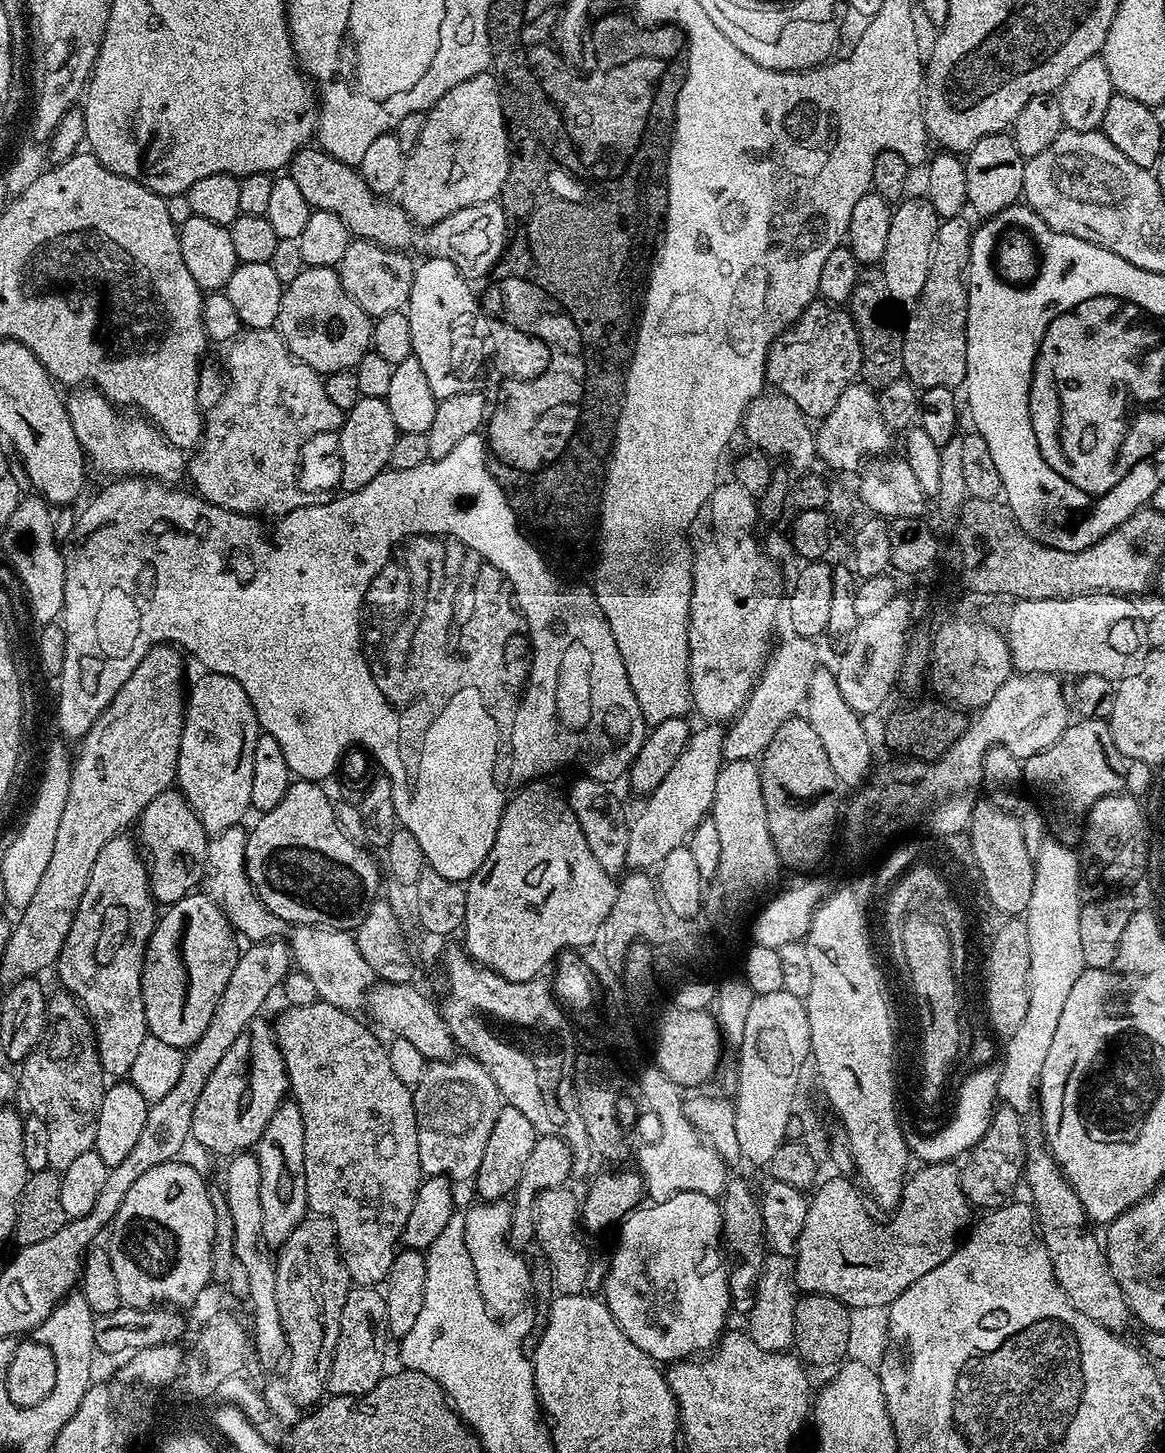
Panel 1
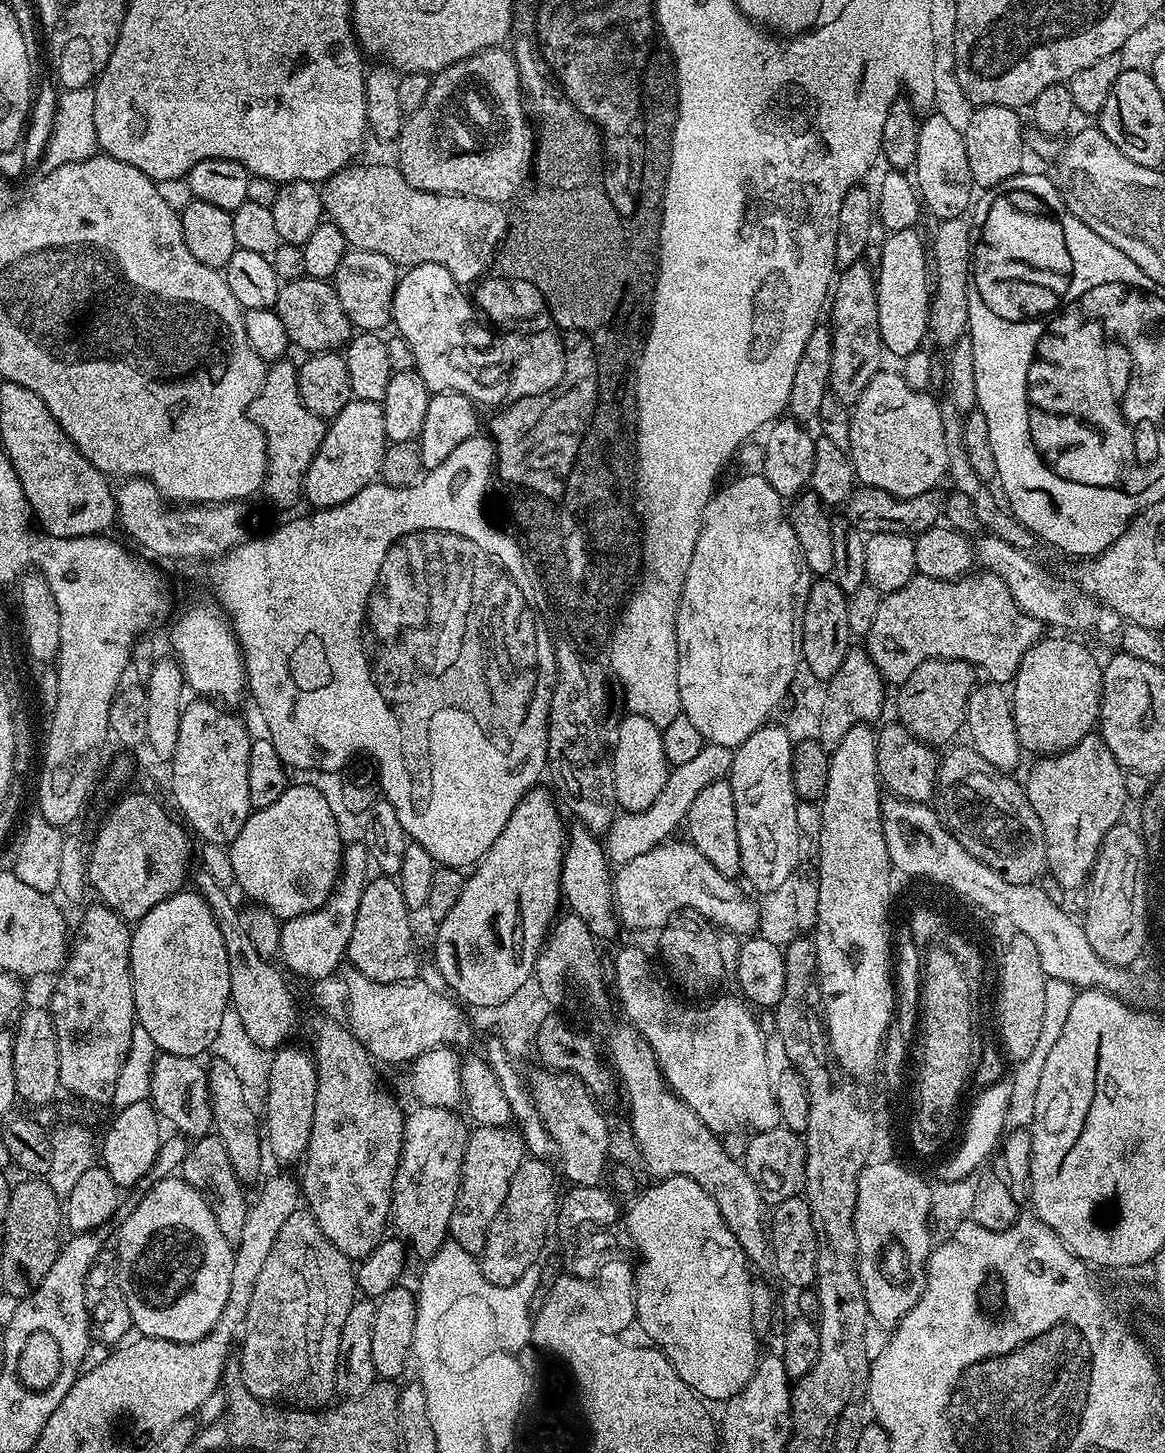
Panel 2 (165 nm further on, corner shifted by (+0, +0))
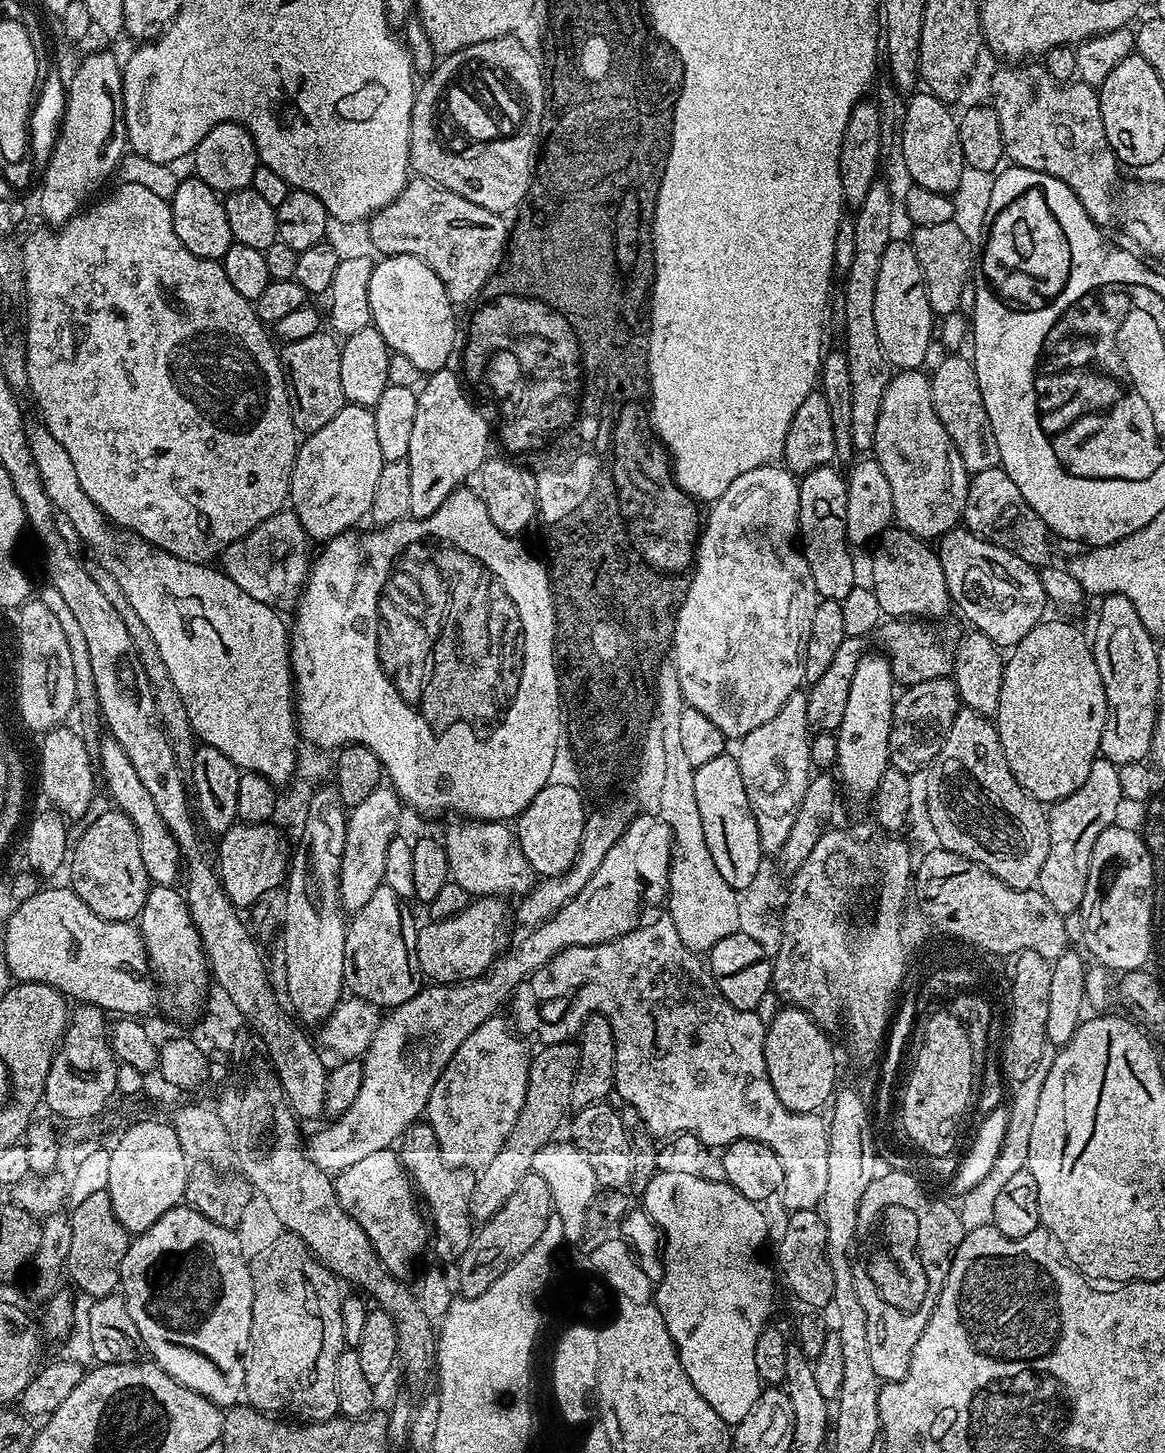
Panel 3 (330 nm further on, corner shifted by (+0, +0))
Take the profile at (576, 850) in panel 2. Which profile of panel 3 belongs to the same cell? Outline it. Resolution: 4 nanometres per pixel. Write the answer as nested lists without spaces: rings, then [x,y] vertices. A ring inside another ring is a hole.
[[[549,782],[524,807],[515,821],[514,831],[520,839],[522,854],[526,854],[526,862],[530,862],[537,877],[560,877],[571,868],[583,840],[588,816],[589,813],[584,810],[584,796],[572,784]]]

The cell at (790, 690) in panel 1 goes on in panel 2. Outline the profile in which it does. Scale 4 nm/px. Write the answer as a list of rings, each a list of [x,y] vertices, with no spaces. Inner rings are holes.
[[[705,743],[697,757],[675,765],[667,776],[666,784],[650,808],[638,812],[619,813],[604,834],[605,852],[609,861],[616,866],[633,861],[640,854],[653,848],[655,844],[667,841],[679,825],[688,817],[690,803],[705,789],[710,782],[725,779],[732,768],[731,749],[717,744]]]

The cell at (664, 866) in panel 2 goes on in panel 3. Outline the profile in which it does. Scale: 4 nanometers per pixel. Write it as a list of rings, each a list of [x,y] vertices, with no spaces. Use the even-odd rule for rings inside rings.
[[[642,814],[637,815],[629,824],[628,828],[625,829],[624,833],[618,838],[616,844],[614,844],[610,851],[608,851],[606,858],[603,858],[602,864],[598,866],[598,870],[595,870],[593,877],[586,882],[585,888],[582,889],[572,901],[565,905],[564,908],[560,909],[555,916],[551,919],[545,920],[545,922],[539,926],[533,927],[531,931],[527,933],[529,936],[517,946],[516,952],[509,951],[506,955],[497,959],[496,963],[493,964],[483,976],[479,976],[476,980],[465,980],[463,984],[433,983],[431,986],[421,987],[420,992],[414,998],[410,998],[410,1002],[402,1002],[402,1006],[391,1009],[391,1011],[381,1019],[380,1025],[377,1026],[377,1032],[373,1036],[373,1040],[362,1055],[364,1069],[362,1070],[362,1086],[358,1086],[358,1098],[354,1098],[350,1110],[346,1110],[341,1116],[335,1117],[335,1119],[329,1123],[332,1124],[329,1128],[324,1128],[321,1132],[314,1133],[310,1138],[309,1136],[307,1137],[306,1151],[310,1162],[314,1162],[314,1165],[318,1166],[319,1170],[326,1173],[339,1174],[345,1172],[350,1166],[354,1166],[354,1162],[362,1162],[362,1158],[370,1158],[370,1154],[378,1154],[378,1150],[392,1148],[393,1145],[400,1140],[401,1136],[404,1135],[404,1132],[425,1115],[430,1094],[434,1090],[434,1086],[438,1082],[442,1070],[448,1065],[450,1058],[454,1058],[458,1046],[462,1046],[462,1042],[466,1042],[466,1038],[470,1038],[470,1034],[474,1034],[474,1030],[478,1030],[478,1026],[482,1026],[487,1020],[491,1020],[493,1016],[497,1015],[497,1013],[501,1011],[500,1007],[502,1007],[503,1004],[505,1007],[505,1005],[511,1001],[512,993],[515,992],[516,987],[518,987],[527,976],[534,974],[542,966],[546,966],[546,962],[550,962],[550,960],[557,956],[562,950],[573,948],[574,946],[594,946],[595,944],[605,944],[611,940],[616,940],[620,936],[624,936],[627,932],[634,931],[642,920],[642,917],[640,917],[640,899],[644,899],[648,904],[663,905],[665,903],[666,897],[669,893],[668,871],[672,867],[673,855],[674,839],[670,826],[666,826],[664,821],[659,818],[653,818],[652,821],[648,821],[646,817],[642,816]]]

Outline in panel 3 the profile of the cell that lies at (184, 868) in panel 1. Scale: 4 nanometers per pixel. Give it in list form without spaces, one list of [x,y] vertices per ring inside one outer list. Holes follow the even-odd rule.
[[[111,810],[112,812],[104,812],[101,816],[96,816],[88,824],[88,829],[81,834],[80,837],[75,837],[74,847],[70,852],[70,868],[72,864],[72,881],[70,881],[70,887],[72,891],[78,894],[78,898],[82,898],[82,902],[86,902],[86,906],[90,906],[90,910],[94,910],[94,914],[98,914],[102,918],[107,920],[122,920],[125,922],[132,922],[137,919],[142,910],[142,906],[146,902],[148,897],[148,890],[150,887],[150,881],[146,874],[146,866],[142,863],[142,850],[138,846],[138,830],[134,830],[134,822],[130,822],[130,818],[126,818],[126,814],[119,810]]]

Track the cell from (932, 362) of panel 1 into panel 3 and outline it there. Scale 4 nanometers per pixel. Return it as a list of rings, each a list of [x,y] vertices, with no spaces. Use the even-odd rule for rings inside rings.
[[[942,222],[942,226],[913,227],[911,231],[910,243],[924,275],[924,289],[932,315],[946,317],[957,311],[962,288],[973,275],[974,246],[953,222]]]

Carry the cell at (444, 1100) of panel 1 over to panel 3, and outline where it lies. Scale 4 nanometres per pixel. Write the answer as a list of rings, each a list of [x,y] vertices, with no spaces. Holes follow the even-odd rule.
[[[392,1148],[378,1150],[378,1154],[370,1154],[339,1173],[334,1183],[341,1206],[362,1226],[381,1262],[393,1276],[407,1277],[408,1267],[421,1254],[424,1243],[429,1243],[430,1228],[425,1213],[416,1209],[418,1196],[399,1155]]]

